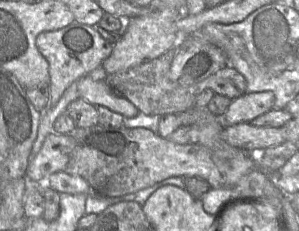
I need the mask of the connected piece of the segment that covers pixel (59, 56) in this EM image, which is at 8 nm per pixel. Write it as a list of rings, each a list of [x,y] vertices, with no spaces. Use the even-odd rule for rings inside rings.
[[[76,21],[59,30],[40,33],[36,37],[36,46],[49,64],[49,101],[46,109],[56,105],[73,82],[102,65],[113,50],[113,45],[93,27]]]

